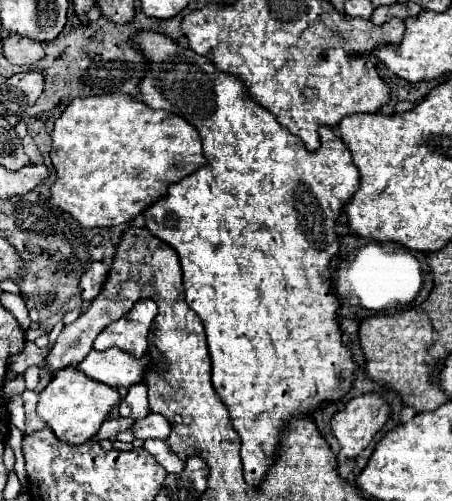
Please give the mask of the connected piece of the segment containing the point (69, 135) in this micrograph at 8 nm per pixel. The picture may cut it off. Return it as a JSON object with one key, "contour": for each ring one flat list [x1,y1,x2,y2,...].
{"contour":[[127,94,75,98,55,120,49,136,53,142,51,162,57,170,57,180,51,186,51,204,69,212,83,228,131,222,131,218,151,206,153,200,165,196,169,184,189,176,205,164,199,132,189,126,187,120,165,110,151,110,141,100]]}

